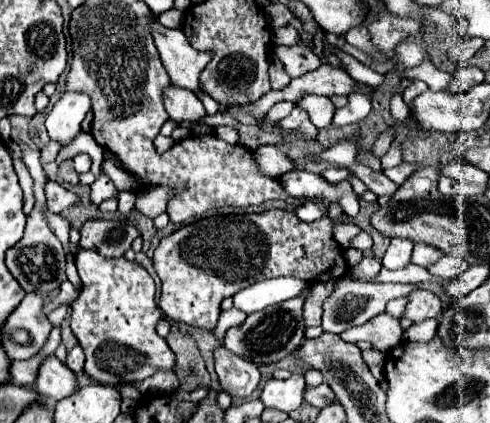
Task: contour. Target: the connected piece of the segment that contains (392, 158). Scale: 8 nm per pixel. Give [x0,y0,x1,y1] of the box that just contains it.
[381,144,403,170]

